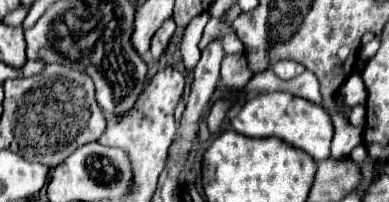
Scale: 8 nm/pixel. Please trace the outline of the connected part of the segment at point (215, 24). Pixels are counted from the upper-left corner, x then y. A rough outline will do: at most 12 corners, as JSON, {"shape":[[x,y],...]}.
{"shape":[[212,17],[206,25],[198,47],[204,49],[214,37],[222,33],[230,33],[232,27],[224,25]]}

